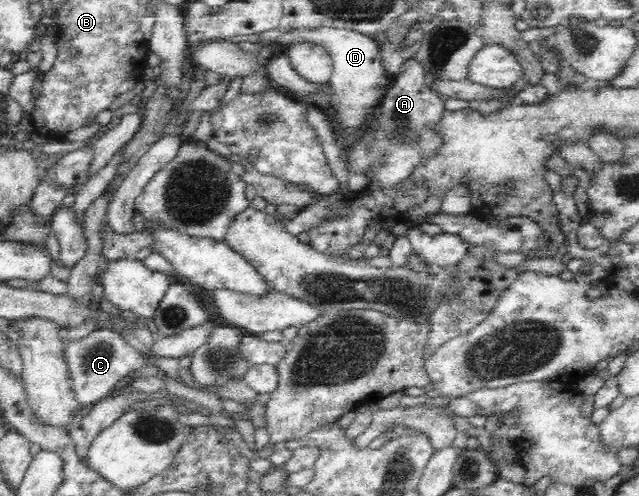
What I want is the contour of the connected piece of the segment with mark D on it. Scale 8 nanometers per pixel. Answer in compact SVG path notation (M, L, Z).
M322 24L320 27L308 27L307 25L284 25L284 27L274 27L280 28L280 33L272 39L269 43L271 47L274 47L276 53L286 54L288 50L291 50L296 46L318 46L326 53L333 65L333 75L332 84L335 85L337 95L331 107L335 107L337 111L337 117L339 117L339 123L345 125L347 129L352 129L356 127L360 121L364 121L368 117L368 111L370 107L377 102L380 102L383 93L385 92L382 88L376 88L376 83L378 81L386 81L387 78L391 76L388 75L384 69L382 69L380 50L378 43L374 42L370 36L362 34L362 32L348 30L348 28L330 27L328 24Z

